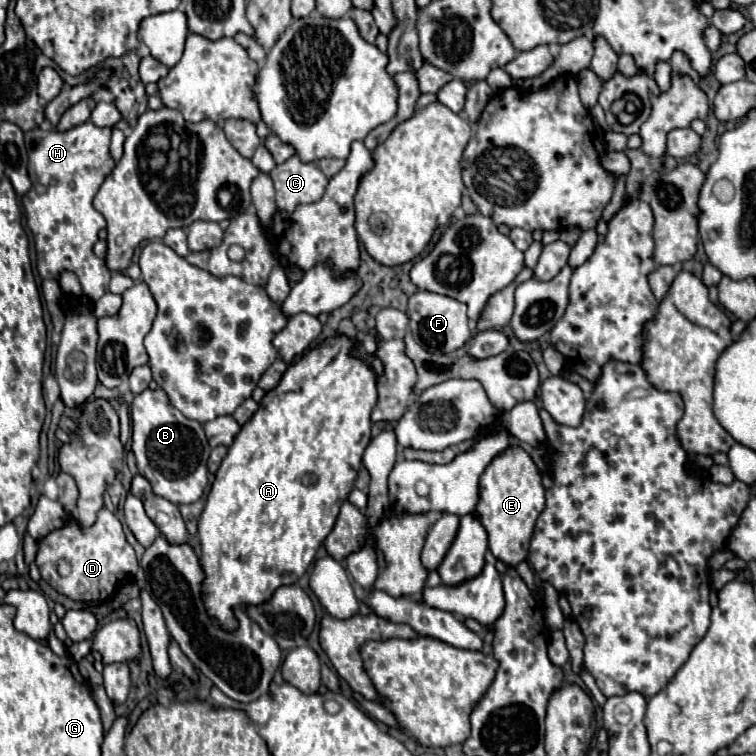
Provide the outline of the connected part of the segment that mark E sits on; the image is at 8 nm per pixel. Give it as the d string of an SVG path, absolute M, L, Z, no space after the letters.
M513 443L487 465L479 481L479 491L481 499L475 515L481 519L481 525L489 535L489 549L505 565L515 567L525 561L535 521L545 509L545 489L537 465L521 445Z

